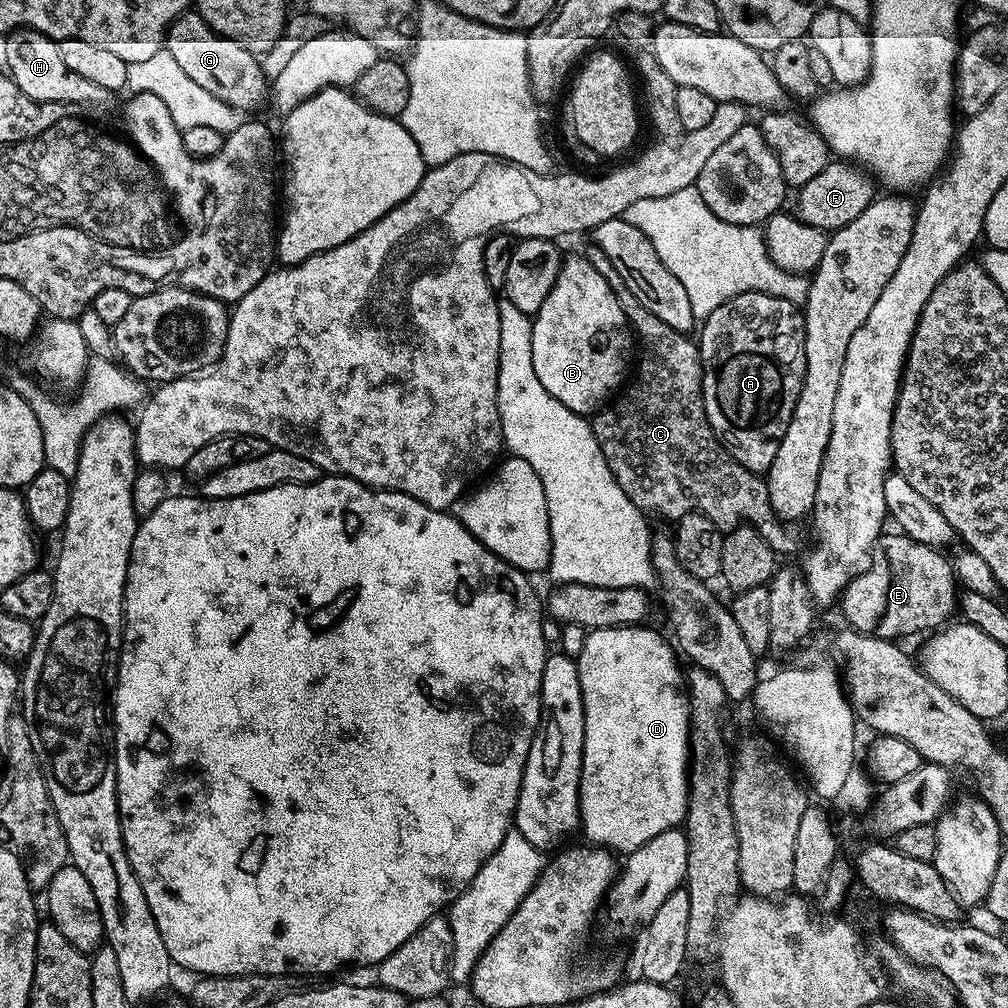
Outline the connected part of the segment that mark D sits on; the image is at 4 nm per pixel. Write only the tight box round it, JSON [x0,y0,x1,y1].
[575,626,690,854]

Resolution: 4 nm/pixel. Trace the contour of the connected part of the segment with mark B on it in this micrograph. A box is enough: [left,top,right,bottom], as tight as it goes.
[532,255,634,414]

